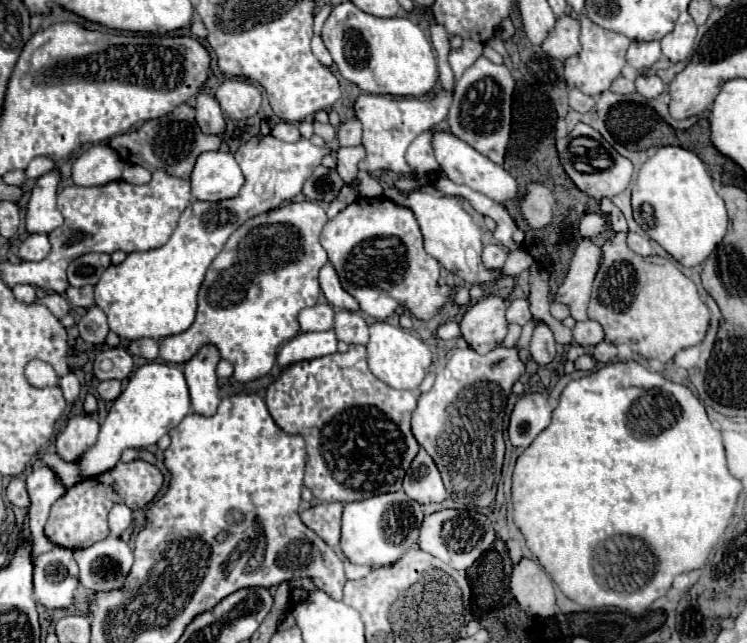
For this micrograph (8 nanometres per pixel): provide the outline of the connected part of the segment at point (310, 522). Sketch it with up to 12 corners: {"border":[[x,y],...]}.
{"border":[[321,503],[301,521],[329,547],[337,547],[341,503]]}

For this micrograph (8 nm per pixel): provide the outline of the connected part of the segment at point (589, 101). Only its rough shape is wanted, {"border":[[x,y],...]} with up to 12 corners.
{"border":[[569,91],[569,107],[587,113],[595,105],[595,97]]}

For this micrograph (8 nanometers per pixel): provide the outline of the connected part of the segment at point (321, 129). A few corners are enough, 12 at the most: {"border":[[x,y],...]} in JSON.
{"border":[[313,123],[315,133],[331,143],[335,139],[335,129],[331,125]]}

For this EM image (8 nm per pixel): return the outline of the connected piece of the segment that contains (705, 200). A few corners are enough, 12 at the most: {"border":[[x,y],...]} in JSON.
{"border":[[659,147],[633,185],[641,229],[683,267],[729,225],[707,167]]}

